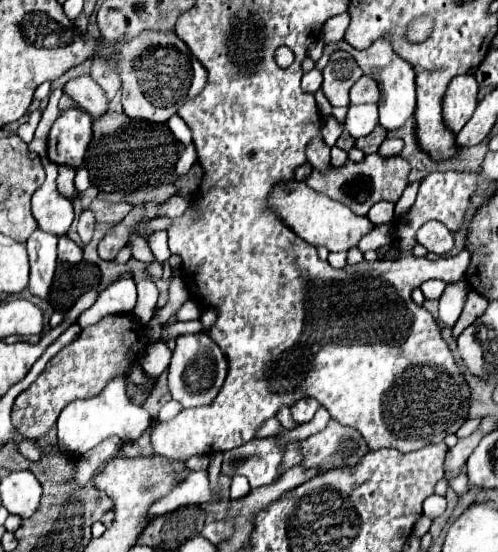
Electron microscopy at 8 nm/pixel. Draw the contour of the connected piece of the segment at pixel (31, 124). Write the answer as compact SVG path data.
M35 111L35 113L31 113L29 121L23 123L23 125L17 129L17 135L19 135L25 143L31 143L31 141L33 141L33 133L35 133L35 129L37 129L39 119L41 119L41 111Z

